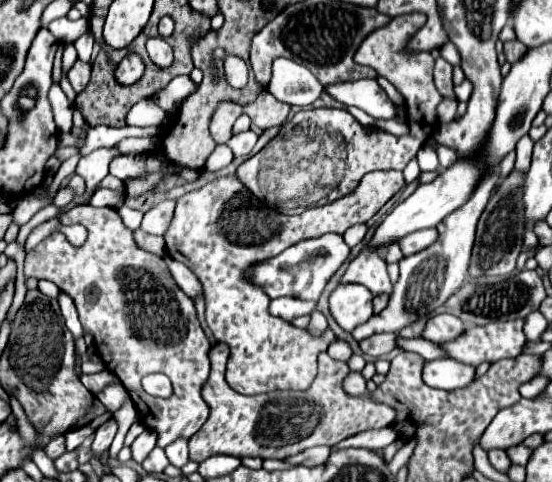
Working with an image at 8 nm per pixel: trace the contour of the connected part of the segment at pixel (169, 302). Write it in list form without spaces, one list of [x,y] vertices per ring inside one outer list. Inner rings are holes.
[[[82,204],[62,214],[60,224],[86,226],[88,228],[86,244],[80,248],[74,248],[62,232],[52,232],[34,250],[26,254],[24,274],[34,276],[38,280],[54,282],[64,294],[68,294],[74,300],[84,330],[94,336],[94,346],[96,346],[98,356],[104,360],[106,368],[120,378],[122,386],[126,388],[126,392],[130,394],[132,402],[138,408],[140,422],[146,424],[146,428],[152,428],[158,432],[160,448],[168,446],[178,436],[190,438],[194,432],[200,430],[200,426],[208,418],[208,406],[202,400],[200,390],[210,374],[210,360],[208,360],[210,340],[206,338],[200,326],[192,298],[188,298],[178,288],[164,258],[142,250],[134,242],[134,232],[122,224],[122,218],[114,208],[94,208],[90,204]],[[152,372],[162,372],[170,378],[172,388],[174,388],[174,394],[170,398],[156,398],[142,390],[142,384],[140,384],[142,376],[152,374]]]

